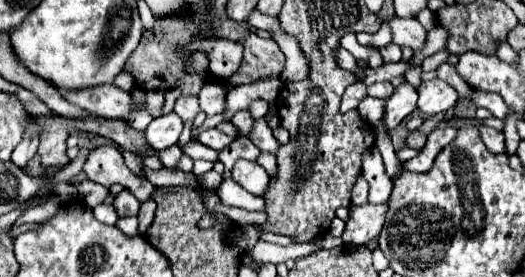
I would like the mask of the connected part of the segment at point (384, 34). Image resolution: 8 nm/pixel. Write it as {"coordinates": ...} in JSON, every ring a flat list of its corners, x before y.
{"coordinates":[[384,25,384,27,380,27,376,33,358,33,356,39,358,39,360,45,368,45,368,47,380,49,380,47,384,47,384,45,388,45,388,43,392,41,392,33,390,33,390,29]]}

